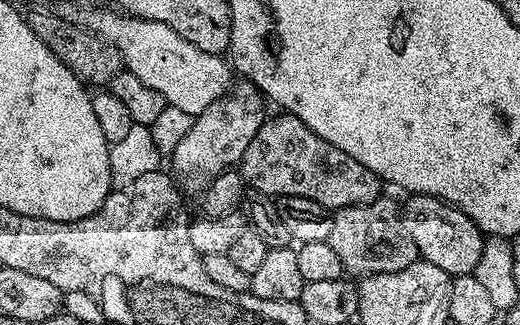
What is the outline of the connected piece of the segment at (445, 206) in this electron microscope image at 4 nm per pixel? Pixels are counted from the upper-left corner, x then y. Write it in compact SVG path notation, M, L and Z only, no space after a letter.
M414 194L407 200L410 201L405 201L402 217L408 226L408 234L412 234L412 242L416 242L419 257L432 262L432 266L440 266L440 270L447 272L451 278L477 273L486 236L476 226L476 222L472 222L464 210L435 196Z

